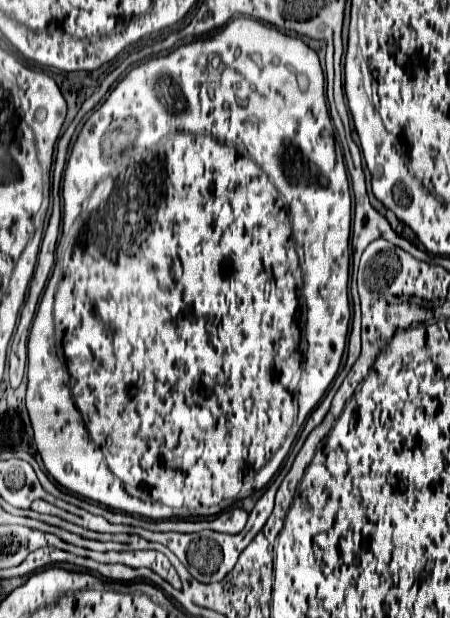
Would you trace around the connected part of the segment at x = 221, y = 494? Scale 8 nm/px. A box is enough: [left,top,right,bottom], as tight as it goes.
[25,17,361,536]

